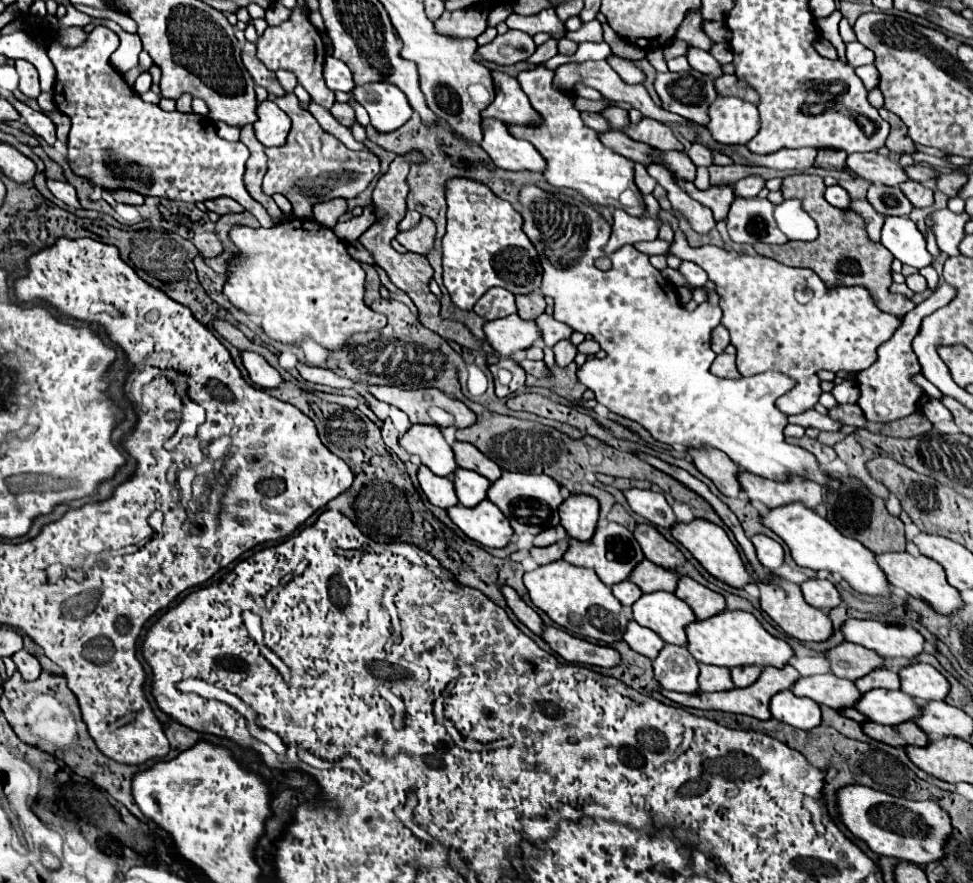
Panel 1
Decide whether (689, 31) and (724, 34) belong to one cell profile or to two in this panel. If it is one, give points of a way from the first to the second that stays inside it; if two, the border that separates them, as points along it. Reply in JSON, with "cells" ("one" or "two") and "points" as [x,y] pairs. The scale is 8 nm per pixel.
{"cells":"two","points":[[702,25],[704,33],[706,33],[706,35],[708,35],[708,37],[710,37],[710,39],[712,39],[712,41],[715,44]]}

